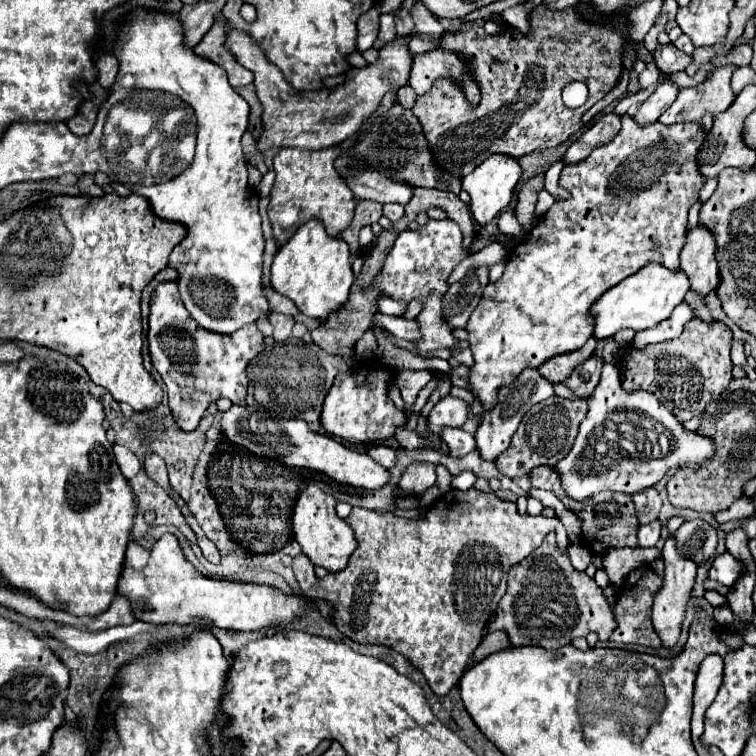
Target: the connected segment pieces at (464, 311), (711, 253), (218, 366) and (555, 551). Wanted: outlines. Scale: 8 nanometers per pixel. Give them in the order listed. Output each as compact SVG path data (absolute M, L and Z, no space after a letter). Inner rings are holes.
M478 267L448 289L444 299L444 315L452 327L456 329L466 327L470 313L482 299L482 291L486 285L488 285L488 267Z
M692 227L686 237L686 245L680 253L680 269L688 275L692 289L706 297L718 287L718 263L716 263L716 237L704 227Z
M164 281L160 283L150 301L150 331L148 331L148 343L150 343L150 359L154 369L162 375L166 393L168 393L168 403L172 409L172 415L178 421L178 427L184 431L192 431L198 427L206 407L220 399L228 397L234 405L246 405L246 387L248 387L248 375L246 375L246 365L264 349L264 341L260 337L258 327L242 327L234 331L232 335L222 335L222 333L212 333L200 327L188 309L184 307L180 299L180 291L176 287L176 281Z
M548 533L542 547L510 569L506 595L498 603L488 629L506 631L510 643L516 647L538 645L544 649L560 649L592 631L598 633L600 641L608 641L616 629L616 621L602 587L584 571L576 571L568 559L568 551L558 547L556 533Z

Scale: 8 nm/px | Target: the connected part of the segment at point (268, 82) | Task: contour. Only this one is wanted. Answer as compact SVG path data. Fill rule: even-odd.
M228 25L228 49L236 55L238 63L254 73L254 85L260 93L260 103L264 107L262 121L264 131L258 139L258 149L266 151L270 147L298 147L320 151L342 141L350 139L360 131L364 121L380 107L386 93L396 91L398 87L406 85L408 73L412 67L412 55L408 49L410 37L396 37L394 41L386 43L374 65L366 65L362 69L350 67L342 73L344 83L332 89L318 89L318 91L296 91L286 81L284 75L276 69L276 65L268 63L260 47L242 31L236 31Z

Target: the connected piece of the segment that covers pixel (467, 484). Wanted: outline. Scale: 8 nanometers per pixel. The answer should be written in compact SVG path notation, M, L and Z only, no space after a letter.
M464 471L464 473L460 473L460 475L456 475L452 479L452 487L466 491L466 489L470 489L474 485L474 481L476 481L476 475L472 471Z

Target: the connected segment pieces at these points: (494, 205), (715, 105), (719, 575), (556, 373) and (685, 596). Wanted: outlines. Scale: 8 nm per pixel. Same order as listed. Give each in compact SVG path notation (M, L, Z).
M496 153L496 155L490 155L482 165L478 165L470 175L466 175L462 179L462 189L466 189L470 193L470 199L472 199L470 211L480 225L486 225L496 215L500 215L502 209L508 207L512 193L514 193L514 187L520 181L520 177L522 177L522 167L520 167L518 159L510 157L510 155Z
M722 65L696 87L680 89L672 107L664 111L658 121L664 125L674 125L686 121L700 121L708 113L716 117L718 113L726 111L736 99L736 93L730 87L734 69L736 65Z
M728 551L722 553L722 555L716 555L710 569L708 569L708 579L712 581L718 581L726 587L732 587L734 581L740 577L740 571L742 571L742 565L738 559L734 559Z
M590 337L580 351L574 351L574 353L568 353L568 355L556 355L556 359L550 359L548 363L542 363L538 369L552 383L562 383L578 363L582 363L584 359L588 359L594 353L596 343L598 343L598 339Z
M670 535L670 537L666 539L664 549L662 549L662 559L664 559L664 565L666 565L664 585L662 585L662 589L658 591L656 599L654 599L652 623L654 623L654 629L658 631L658 635L660 635L660 639L662 639L662 645L672 647L672 645L678 641L680 627L682 627L682 621L684 621L684 609L686 609L686 603L688 603L690 593L692 593L692 587L694 587L696 563L692 563L692 559L688 559L686 555L680 553L674 535Z

